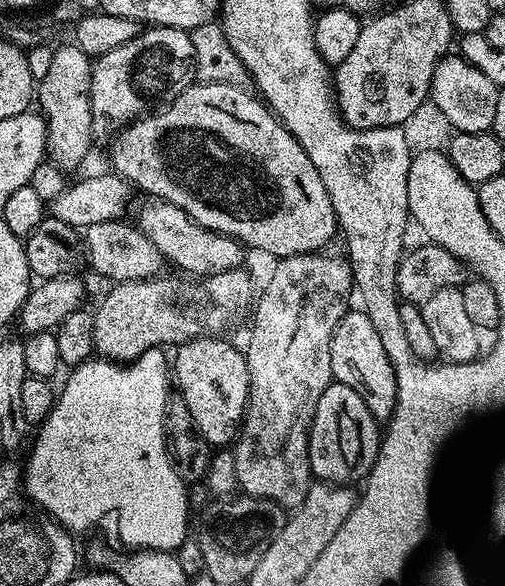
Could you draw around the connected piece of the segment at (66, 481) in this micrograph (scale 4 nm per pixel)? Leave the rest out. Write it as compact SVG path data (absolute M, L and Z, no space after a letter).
M162 350L146 351L139 357L131 360L130 363L122 364L118 361L92 357L79 364L78 367L70 368L67 384L58 388L57 398L47 419L39 424L34 432L35 444L27 455L27 467L21 471L21 487L28 499L36 507L47 512L51 518L56 519L66 531L78 533L78 531L91 531L106 515L115 515L115 531L124 548L146 549L149 551L178 552L179 546L187 539L187 491L184 480L178 471L175 470L170 455L167 454L167 436L163 429L163 421L167 418L167 379L169 383L169 359L163 356Z

